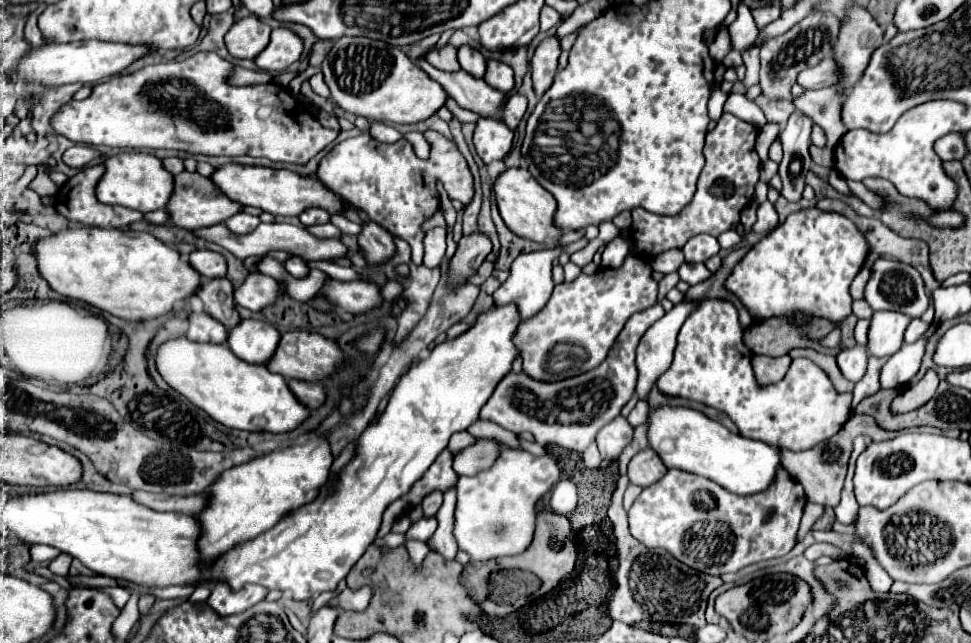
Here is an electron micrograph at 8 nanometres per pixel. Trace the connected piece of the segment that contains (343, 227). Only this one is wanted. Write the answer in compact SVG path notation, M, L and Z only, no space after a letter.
M333 214L329 222L335 224L341 232L345 232L345 234L355 234L355 236L357 236L357 232L359 232L359 228L361 228L361 224L351 222L351 220L347 220L345 216L341 216L341 214Z

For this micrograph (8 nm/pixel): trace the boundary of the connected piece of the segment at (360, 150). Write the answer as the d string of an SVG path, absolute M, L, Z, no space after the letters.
M429 130L425 136L431 140L431 158L419 160L413 146L403 138L395 144L383 144L371 134L359 134L345 142L339 142L321 160L317 178L327 184L329 190L343 196L353 206L361 208L373 222L381 224L393 236L403 238L413 248L413 262L423 264L423 236L421 224L429 220L439 208L439 192L435 182L441 180L449 198L467 204L473 196L473 176L465 158L459 154L453 140Z

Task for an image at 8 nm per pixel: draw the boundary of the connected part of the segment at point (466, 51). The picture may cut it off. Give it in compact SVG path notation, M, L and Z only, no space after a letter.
M463 44L459 46L459 52L457 52L457 60L461 64L461 68L469 74L473 74L475 78L483 78L483 72L485 72L485 58L483 54L475 48L475 46L469 46L469 44Z

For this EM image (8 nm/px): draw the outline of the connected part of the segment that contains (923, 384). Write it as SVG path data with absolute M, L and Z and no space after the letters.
M931 370L923 376L923 380L919 380L917 384L909 386L907 390L899 392L893 402L891 402L891 412L893 414L905 414L905 412L913 412L917 408L921 408L927 400L931 400L931 396L935 394L939 384L937 374Z

